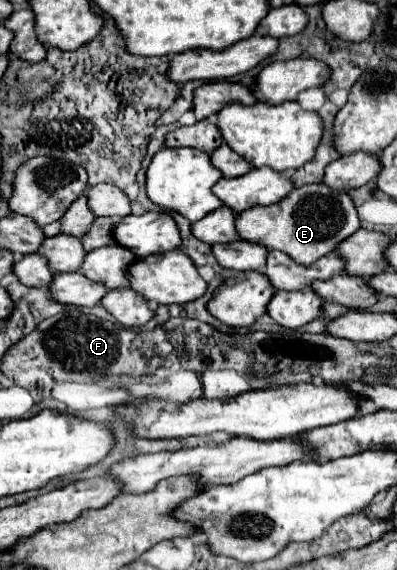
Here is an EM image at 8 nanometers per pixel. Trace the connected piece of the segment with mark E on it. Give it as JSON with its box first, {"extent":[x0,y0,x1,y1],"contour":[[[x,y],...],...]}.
{"extent":[236,184,360,264],"contour":[[[306,184],[304,188],[294,188],[290,192],[290,196],[286,196],[278,204],[256,206],[256,208],[240,212],[236,226],[238,226],[238,234],[240,234],[242,240],[262,244],[268,250],[282,250],[282,252],[290,254],[296,262],[312,264],[318,258],[334,252],[336,246],[342,240],[346,240],[348,236],[352,236],[360,228],[360,218],[358,218],[356,206],[354,206],[354,202],[352,202],[352,198],[350,198],[348,192],[340,192],[338,194],[338,192],[330,190],[326,184]]]}

